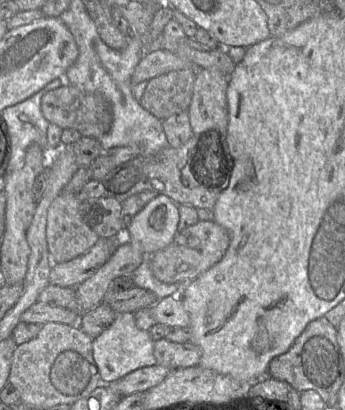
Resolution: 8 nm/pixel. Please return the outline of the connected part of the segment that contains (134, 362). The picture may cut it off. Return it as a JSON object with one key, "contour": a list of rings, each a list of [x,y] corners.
{"contour":[[[132,312],[117,313],[114,322],[93,339],[92,351],[102,384],[115,382],[139,368],[156,364],[154,341],[150,337],[149,331],[137,327]]]}

